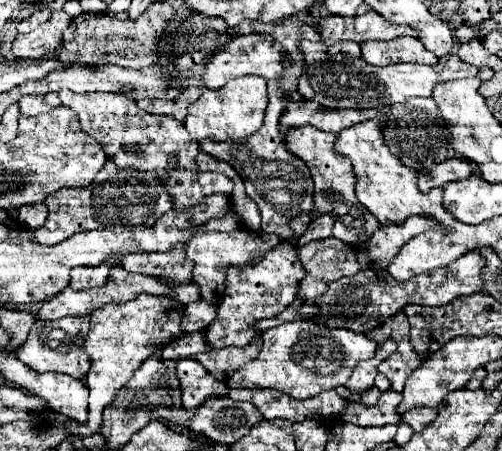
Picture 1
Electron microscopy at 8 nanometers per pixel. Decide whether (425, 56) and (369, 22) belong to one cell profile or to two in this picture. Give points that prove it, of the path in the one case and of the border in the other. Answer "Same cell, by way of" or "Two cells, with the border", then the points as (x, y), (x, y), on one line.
Two cells, with the border (360, 44), (372, 40), (391, 40), (402, 36), (419, 38)

